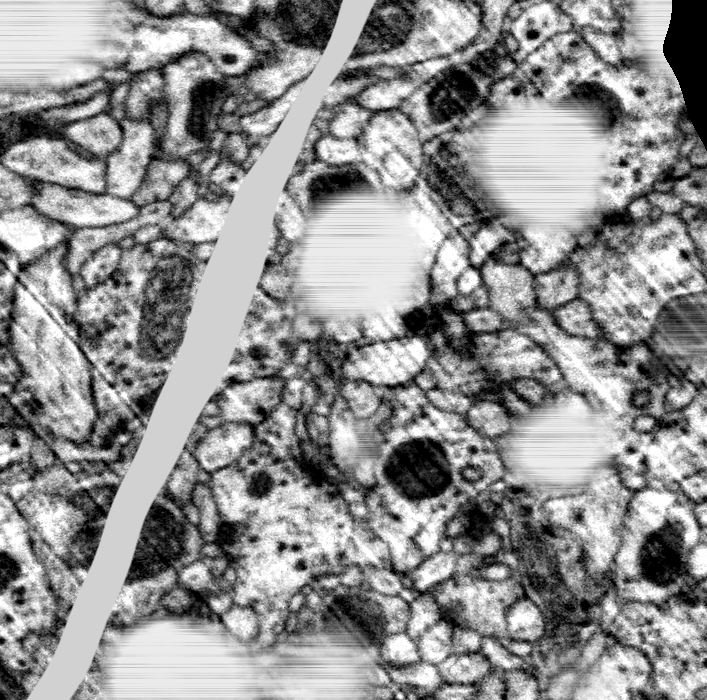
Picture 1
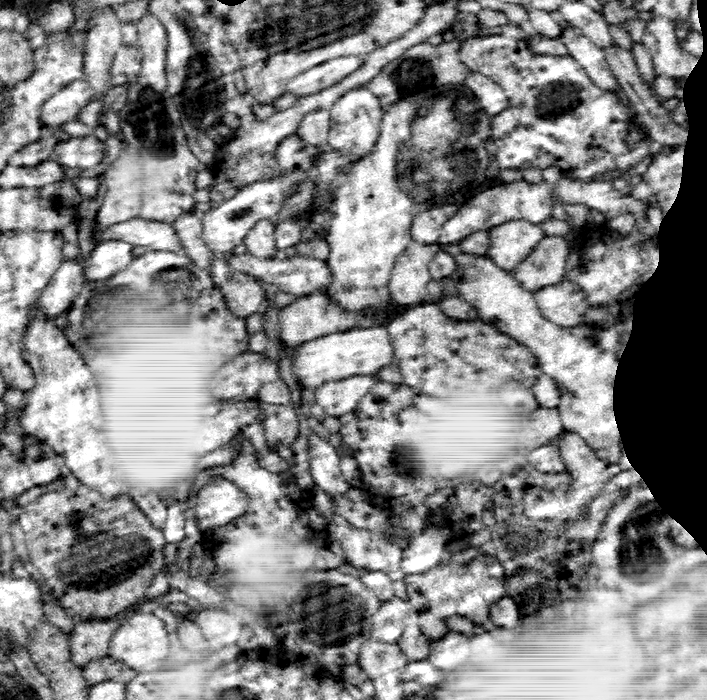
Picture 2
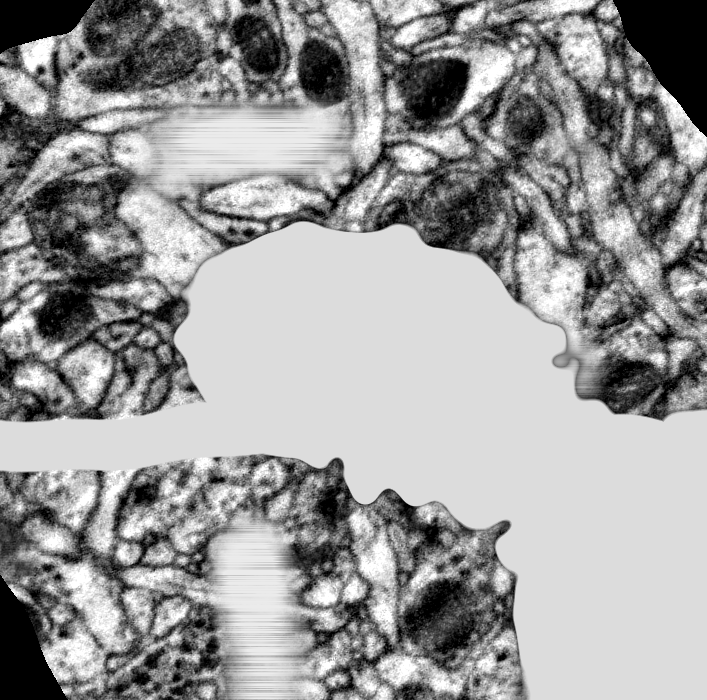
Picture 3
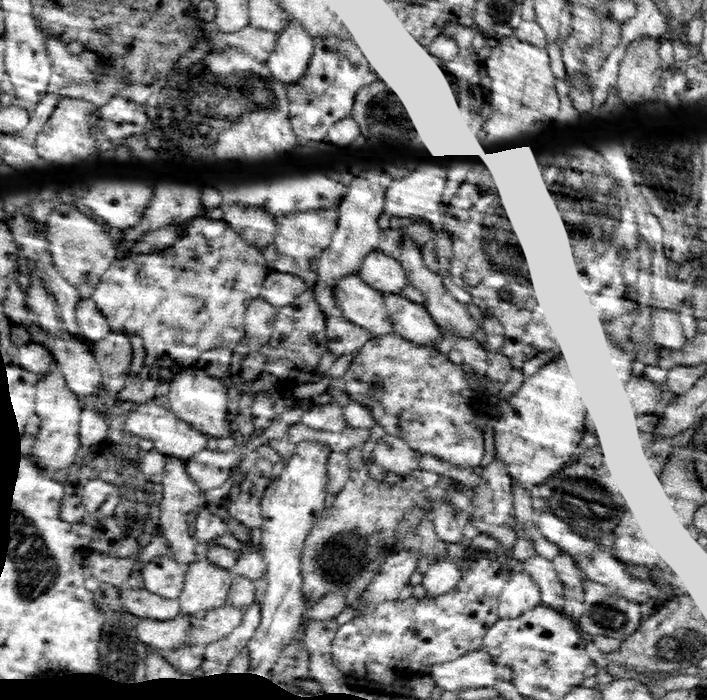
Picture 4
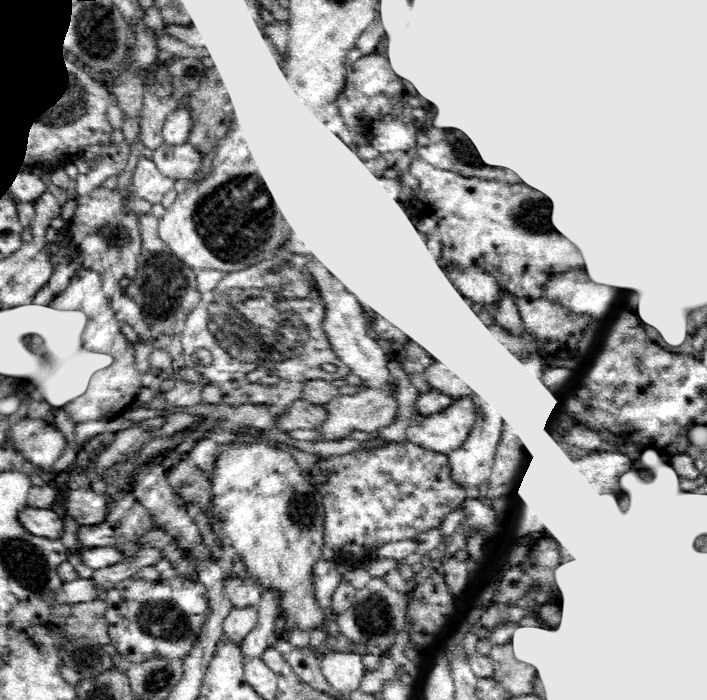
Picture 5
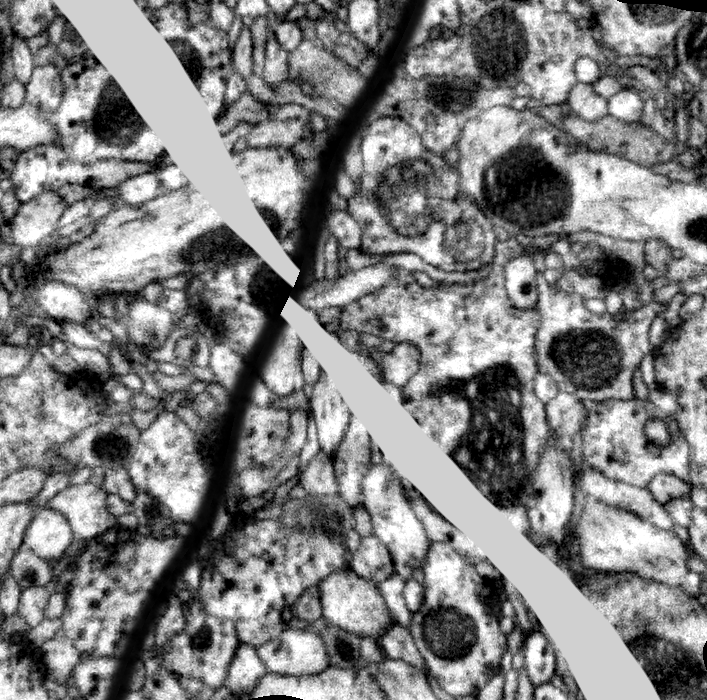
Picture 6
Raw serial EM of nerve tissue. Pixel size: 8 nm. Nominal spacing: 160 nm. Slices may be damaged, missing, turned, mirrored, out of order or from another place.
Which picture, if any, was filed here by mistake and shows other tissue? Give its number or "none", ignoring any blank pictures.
none

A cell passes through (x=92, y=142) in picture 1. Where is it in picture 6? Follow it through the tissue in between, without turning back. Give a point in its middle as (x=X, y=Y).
(x=583, y=103)

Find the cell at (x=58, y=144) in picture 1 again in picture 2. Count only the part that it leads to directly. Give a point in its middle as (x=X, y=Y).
(x=11, y=178)

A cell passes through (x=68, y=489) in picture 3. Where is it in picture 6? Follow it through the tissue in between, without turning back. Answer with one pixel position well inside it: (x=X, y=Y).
(x=300, y=653)

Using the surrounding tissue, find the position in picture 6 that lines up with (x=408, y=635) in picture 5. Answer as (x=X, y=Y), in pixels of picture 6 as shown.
(x=126, y=355)

